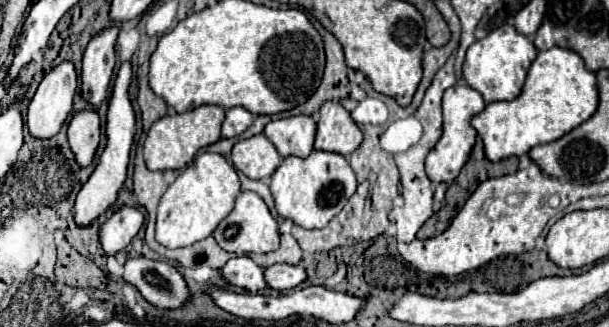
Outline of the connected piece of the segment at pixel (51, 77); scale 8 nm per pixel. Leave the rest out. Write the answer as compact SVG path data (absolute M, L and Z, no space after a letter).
M70 61L56 65L40 81L28 107L28 129L38 139L54 137L72 111L72 99L78 87L78 75Z

